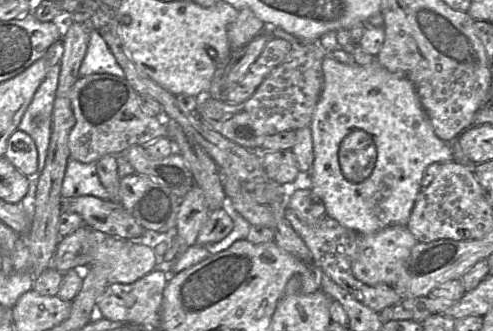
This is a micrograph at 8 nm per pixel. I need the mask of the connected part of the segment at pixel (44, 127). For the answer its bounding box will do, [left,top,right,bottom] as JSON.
[18,59,61,179]

